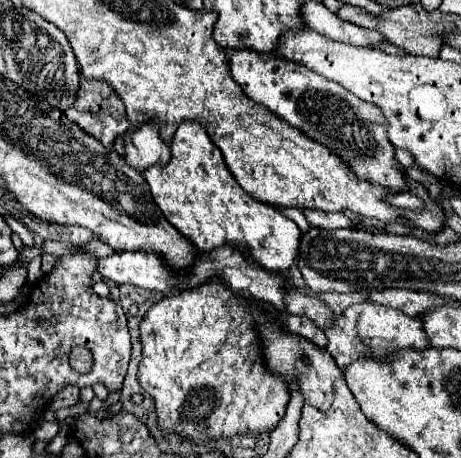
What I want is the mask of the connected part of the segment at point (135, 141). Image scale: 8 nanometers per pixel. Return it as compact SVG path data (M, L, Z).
M145 124L131 128L125 134L125 162L143 172L153 164L165 164L171 158L171 148L159 136L159 126Z

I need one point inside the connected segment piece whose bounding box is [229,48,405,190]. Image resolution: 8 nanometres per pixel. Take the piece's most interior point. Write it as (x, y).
(325, 111)

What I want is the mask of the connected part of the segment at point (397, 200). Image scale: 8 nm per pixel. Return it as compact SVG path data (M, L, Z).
M405 192L397 193L389 197L389 203L393 206L409 210L421 210L423 208L423 202L417 198L417 196Z

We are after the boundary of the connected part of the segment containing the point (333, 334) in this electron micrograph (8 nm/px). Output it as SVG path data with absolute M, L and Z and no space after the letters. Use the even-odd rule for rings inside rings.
M361 302L349 306L337 320L333 322L333 330L325 332L329 338L327 352L333 356L339 368L345 368L359 356L387 356L393 354L395 350L403 348L415 348L415 350L425 350L429 348L429 338L423 330L423 320L421 318L411 318L407 314L399 314L399 310L375 302Z

